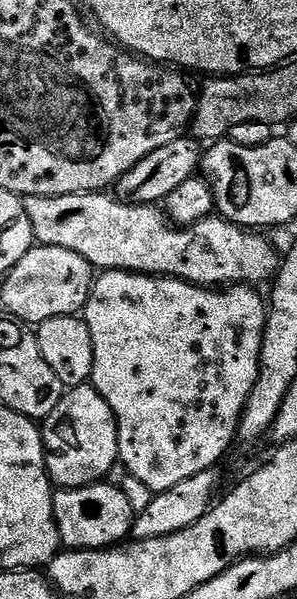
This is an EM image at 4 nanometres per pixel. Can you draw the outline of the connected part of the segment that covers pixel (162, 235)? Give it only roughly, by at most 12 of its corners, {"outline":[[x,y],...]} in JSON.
{"outline":[[107,192],[23,199],[35,240],[104,270],[270,283],[280,251]]}

